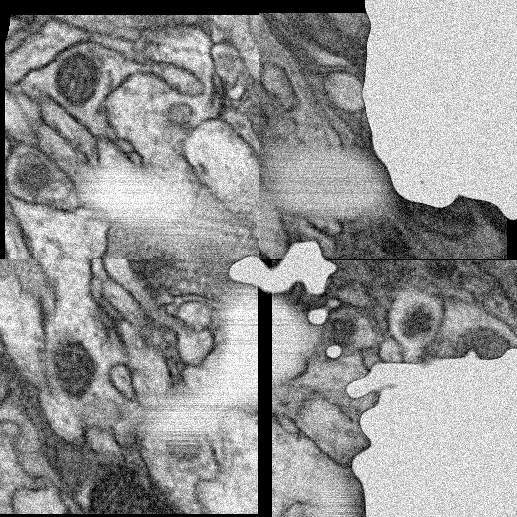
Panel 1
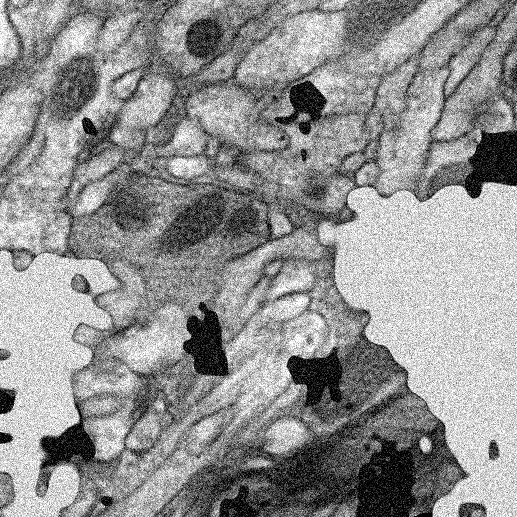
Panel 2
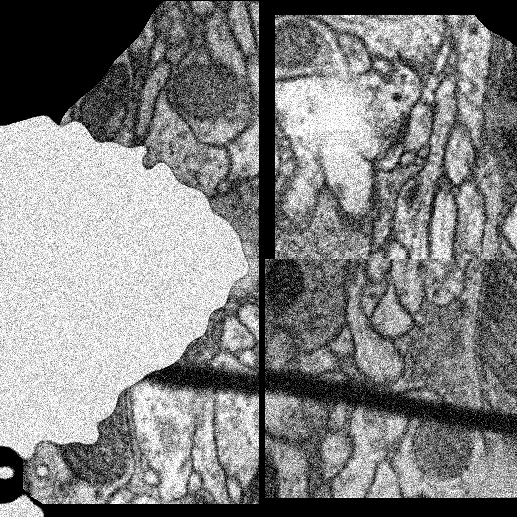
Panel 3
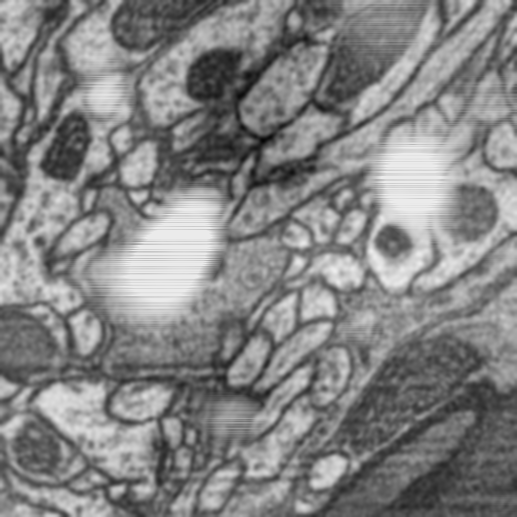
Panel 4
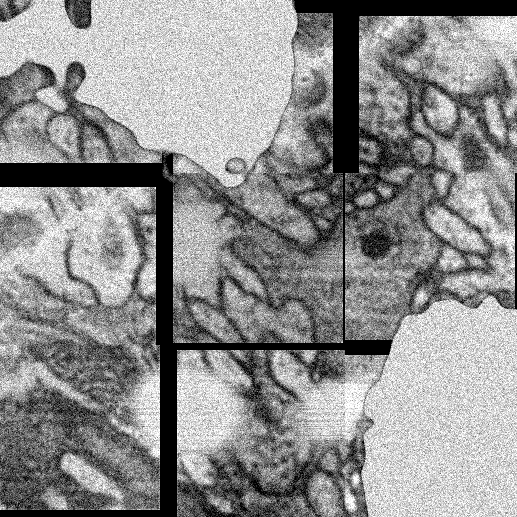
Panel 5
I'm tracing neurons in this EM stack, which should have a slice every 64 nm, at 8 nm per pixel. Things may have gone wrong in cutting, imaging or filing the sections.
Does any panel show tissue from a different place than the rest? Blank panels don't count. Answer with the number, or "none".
none

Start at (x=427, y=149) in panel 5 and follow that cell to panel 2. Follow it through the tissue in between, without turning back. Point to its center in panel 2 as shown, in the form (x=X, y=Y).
(x=123, y=87)

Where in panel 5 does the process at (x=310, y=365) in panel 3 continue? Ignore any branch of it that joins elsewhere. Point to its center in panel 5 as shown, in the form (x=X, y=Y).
(x=230, y=229)

